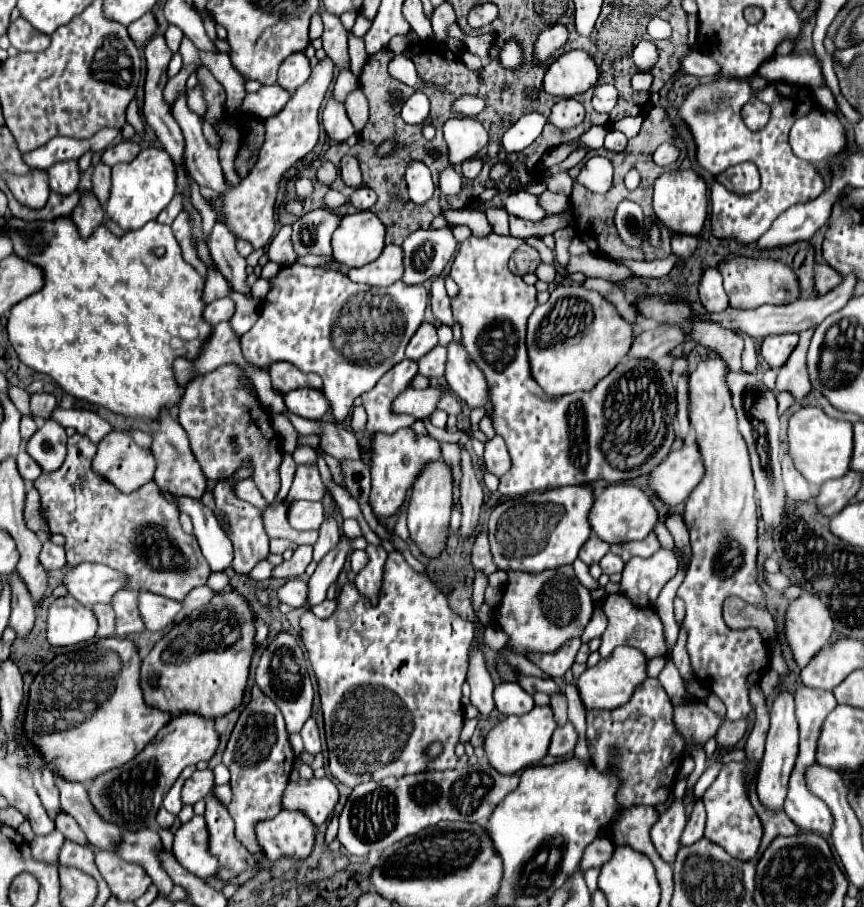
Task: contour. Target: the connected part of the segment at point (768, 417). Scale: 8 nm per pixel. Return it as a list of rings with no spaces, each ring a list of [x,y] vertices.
[[[725,370],[725,384],[731,392],[731,404],[737,412],[737,430],[747,442],[749,456],[751,456],[751,468],[755,478],[755,490],[759,496],[759,508],[767,522],[767,526],[777,526],[781,516],[785,514],[787,502],[785,502],[785,488],[781,484],[781,464],[779,464],[779,414],[777,414],[777,402],[775,394],[763,386],[763,382],[745,370]]]

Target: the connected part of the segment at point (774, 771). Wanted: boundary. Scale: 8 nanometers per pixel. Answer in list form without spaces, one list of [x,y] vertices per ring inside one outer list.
[[[781,692],[777,700],[773,702],[771,710],[771,728],[765,742],[765,756],[761,762],[761,770],[757,776],[757,794],[761,804],[771,812],[781,812],[787,796],[787,784],[789,776],[793,772],[795,760],[797,760],[797,744],[799,744],[799,732],[797,732],[797,720],[795,720],[795,702],[793,696],[787,692]]]

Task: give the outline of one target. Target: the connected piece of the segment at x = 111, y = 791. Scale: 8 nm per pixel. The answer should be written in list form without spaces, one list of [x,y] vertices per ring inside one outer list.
[[[183,714],[171,718],[171,722],[155,736],[155,740],[137,754],[131,762],[97,776],[89,786],[89,798],[101,818],[117,824],[121,830],[141,830],[155,824],[157,810],[165,798],[165,792],[173,786],[185,766],[197,762],[209,762],[219,748],[219,732],[215,730],[215,718],[199,714]]]

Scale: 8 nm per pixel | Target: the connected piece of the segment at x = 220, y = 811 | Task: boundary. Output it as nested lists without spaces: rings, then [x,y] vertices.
[[[209,794],[205,810],[205,822],[209,830],[209,852],[219,860],[219,872],[213,876],[215,880],[233,880],[245,870],[253,870],[257,860],[253,854],[245,852],[245,846],[235,838],[233,820],[227,808]]]

